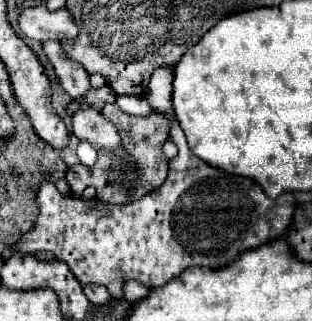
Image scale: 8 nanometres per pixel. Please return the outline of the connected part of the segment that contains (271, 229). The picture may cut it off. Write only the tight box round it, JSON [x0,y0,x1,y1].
[16,119,296,297]

